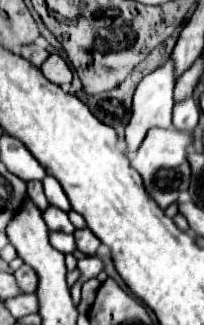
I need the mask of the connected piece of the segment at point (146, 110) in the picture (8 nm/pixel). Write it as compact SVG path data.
M167 59L165 65L161 65L159 69L155 69L153 73L149 73L141 79L141 83L135 91L135 97L133 97L133 115L125 129L127 151L137 151L151 127L171 127L171 113L173 113L173 105L175 105L175 99L173 99L175 81L177 81L177 75L175 75L173 59Z

